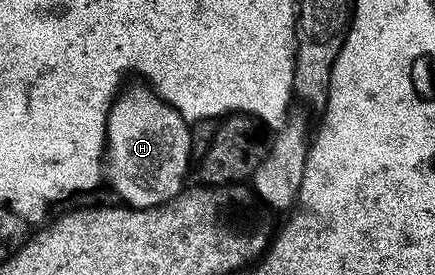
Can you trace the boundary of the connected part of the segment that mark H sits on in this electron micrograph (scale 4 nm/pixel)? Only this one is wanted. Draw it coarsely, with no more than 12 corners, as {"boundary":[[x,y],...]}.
{"boundary":[[126,87],[103,172],[128,207],[186,187],[191,128],[148,87]]}

